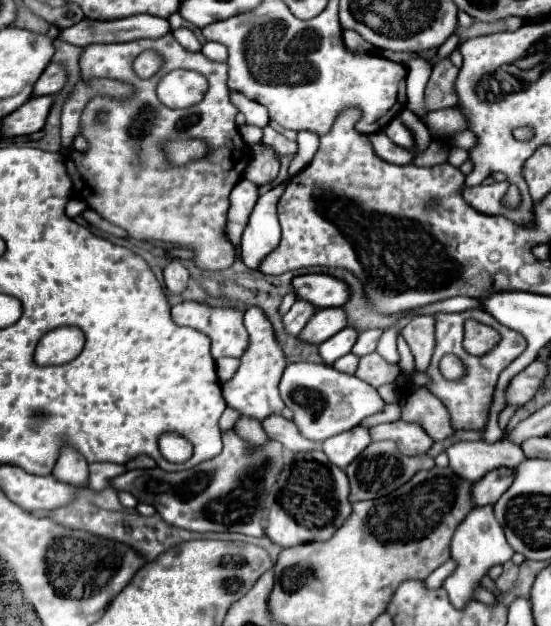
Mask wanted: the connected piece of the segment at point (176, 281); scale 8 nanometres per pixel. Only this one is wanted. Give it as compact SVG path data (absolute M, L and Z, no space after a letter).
M172 259L166 269L164 269L164 281L166 281L166 287L172 291L172 293L180 293L184 291L186 283L188 283L188 269L186 265L180 261L180 259Z

